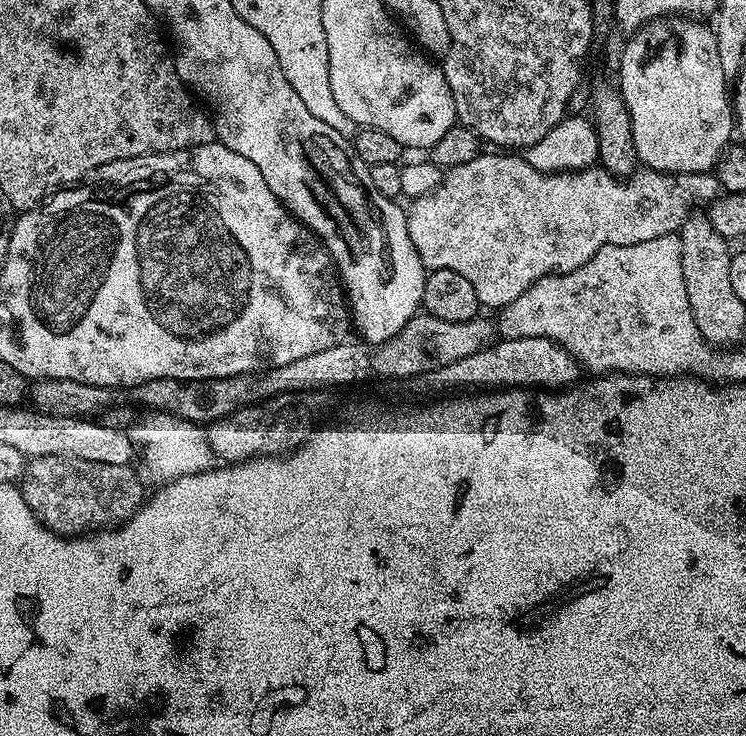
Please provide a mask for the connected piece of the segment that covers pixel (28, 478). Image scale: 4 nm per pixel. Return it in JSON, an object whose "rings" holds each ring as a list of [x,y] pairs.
{"rings":[[[34,456],[27,461],[22,491],[33,514],[51,532],[56,532],[59,536],[82,536],[93,530],[107,530],[128,523],[128,519],[145,503],[145,481],[141,473],[137,469],[136,473],[134,469],[135,467],[126,464],[110,466],[106,462],[86,462],[65,456]]]}

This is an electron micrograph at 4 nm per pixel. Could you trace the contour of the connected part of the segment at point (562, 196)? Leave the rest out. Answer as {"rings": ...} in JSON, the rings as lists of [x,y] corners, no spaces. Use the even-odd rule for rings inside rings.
{"rings":[[[496,154],[500,156],[475,156],[470,162],[462,162],[462,166],[454,166],[443,173],[442,183],[430,194],[417,196],[407,205],[408,233],[410,242],[414,242],[414,250],[418,250],[418,258],[425,269],[445,268],[454,270],[454,274],[462,274],[466,282],[474,286],[478,294],[478,302],[485,309],[499,310],[505,308],[518,294],[522,294],[534,282],[543,276],[564,273],[576,270],[584,263],[589,262],[594,254],[598,253],[607,244],[614,246],[634,246],[634,242],[650,242],[650,238],[662,238],[671,232],[679,233],[683,223],[691,212],[697,211],[698,206],[708,206],[721,195],[722,189],[712,172],[654,172],[651,170],[636,170],[631,176],[621,178],[614,176],[601,166],[589,166],[574,172],[539,172],[530,166],[520,154]]]}

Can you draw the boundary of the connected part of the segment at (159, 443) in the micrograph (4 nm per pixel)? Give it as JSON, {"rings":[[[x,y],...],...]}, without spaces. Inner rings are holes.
{"rings":[[[149,411],[147,415],[145,420],[143,417],[131,429],[130,435],[139,447],[140,444],[144,447],[144,453],[141,456],[139,453],[138,460],[144,463],[143,475],[149,481],[152,479],[153,485],[163,486],[170,480],[205,472],[213,467],[212,447],[208,441],[207,431],[201,425],[191,424],[188,420],[180,420],[165,412]]]}

